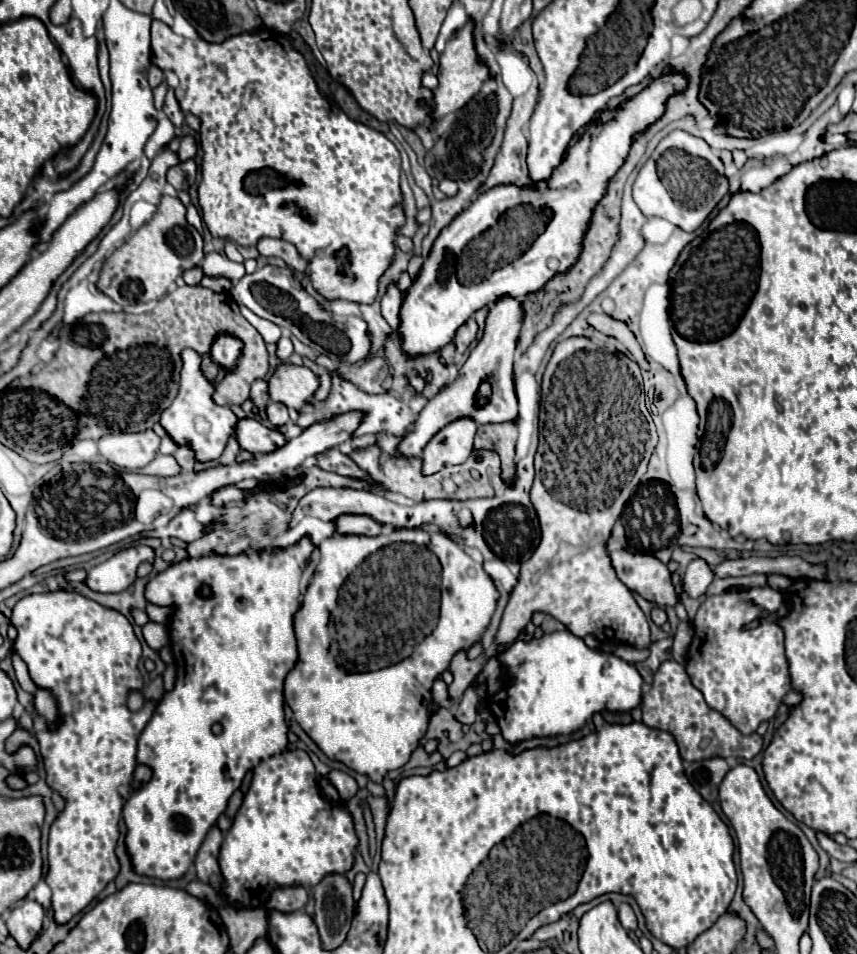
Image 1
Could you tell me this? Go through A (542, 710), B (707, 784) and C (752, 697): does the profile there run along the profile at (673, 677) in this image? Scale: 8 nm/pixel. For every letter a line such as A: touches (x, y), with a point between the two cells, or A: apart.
A: touches (641, 698)
B: touches (705, 759)
C: touches (711, 706)

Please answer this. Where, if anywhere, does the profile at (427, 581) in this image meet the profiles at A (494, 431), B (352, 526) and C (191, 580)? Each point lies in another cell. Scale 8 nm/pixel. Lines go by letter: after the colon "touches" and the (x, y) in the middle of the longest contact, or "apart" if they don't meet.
A: apart
B: touches (357, 534)
C: touches (296, 644)

